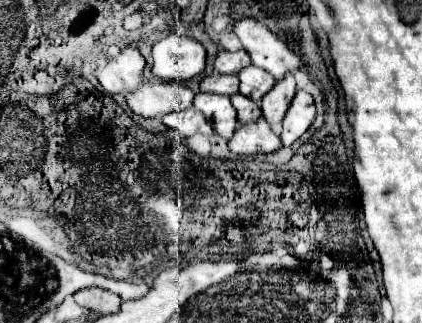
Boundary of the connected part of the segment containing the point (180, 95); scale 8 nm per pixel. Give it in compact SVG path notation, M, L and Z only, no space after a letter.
M144 81L138 89L126 95L132 113L140 117L158 117L192 107L194 93L182 83L152 83Z

